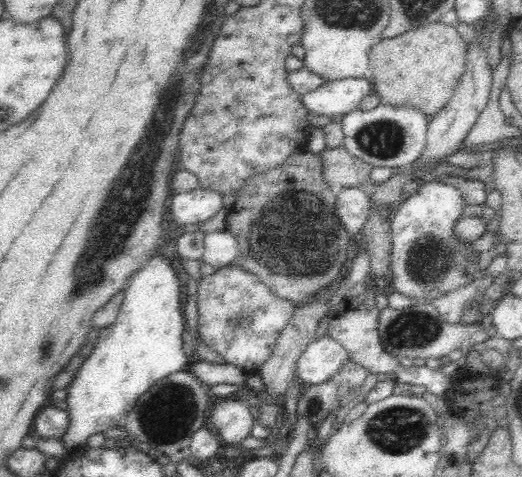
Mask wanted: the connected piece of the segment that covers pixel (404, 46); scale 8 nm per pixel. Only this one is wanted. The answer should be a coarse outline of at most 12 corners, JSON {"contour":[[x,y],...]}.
{"contour":[[432,22],[368,59],[380,104],[432,118],[465,72],[466,42]]}

